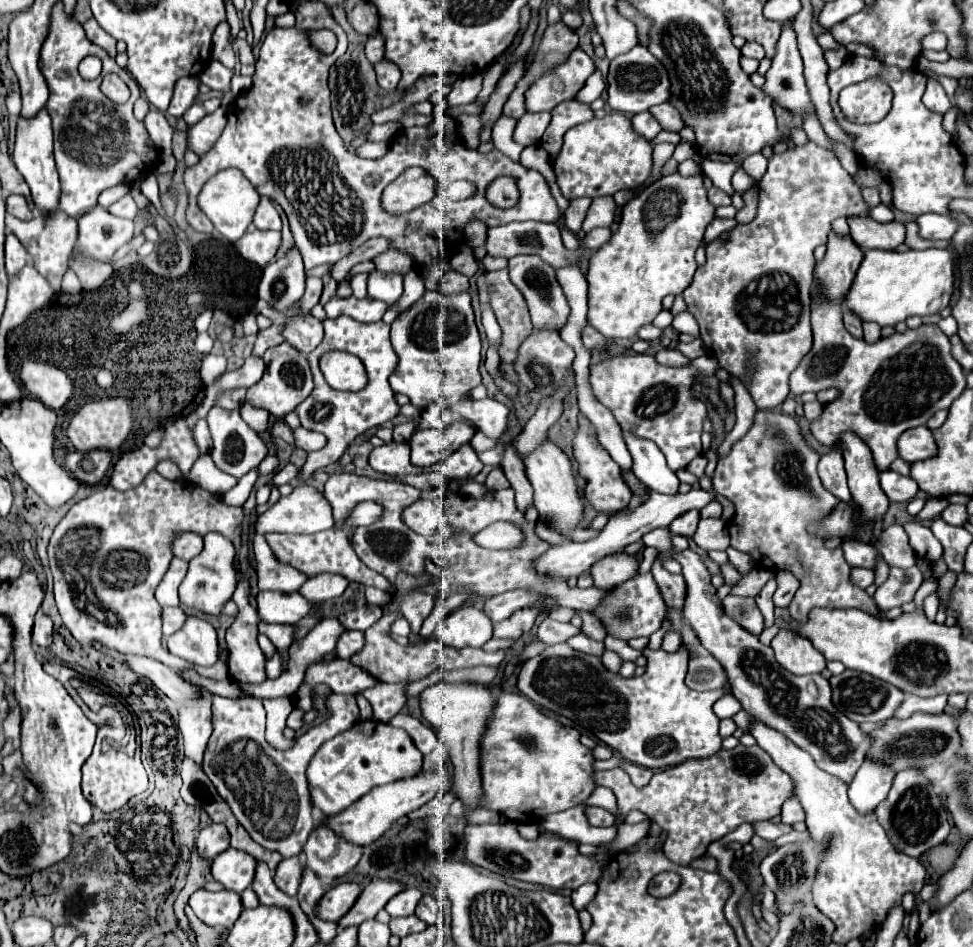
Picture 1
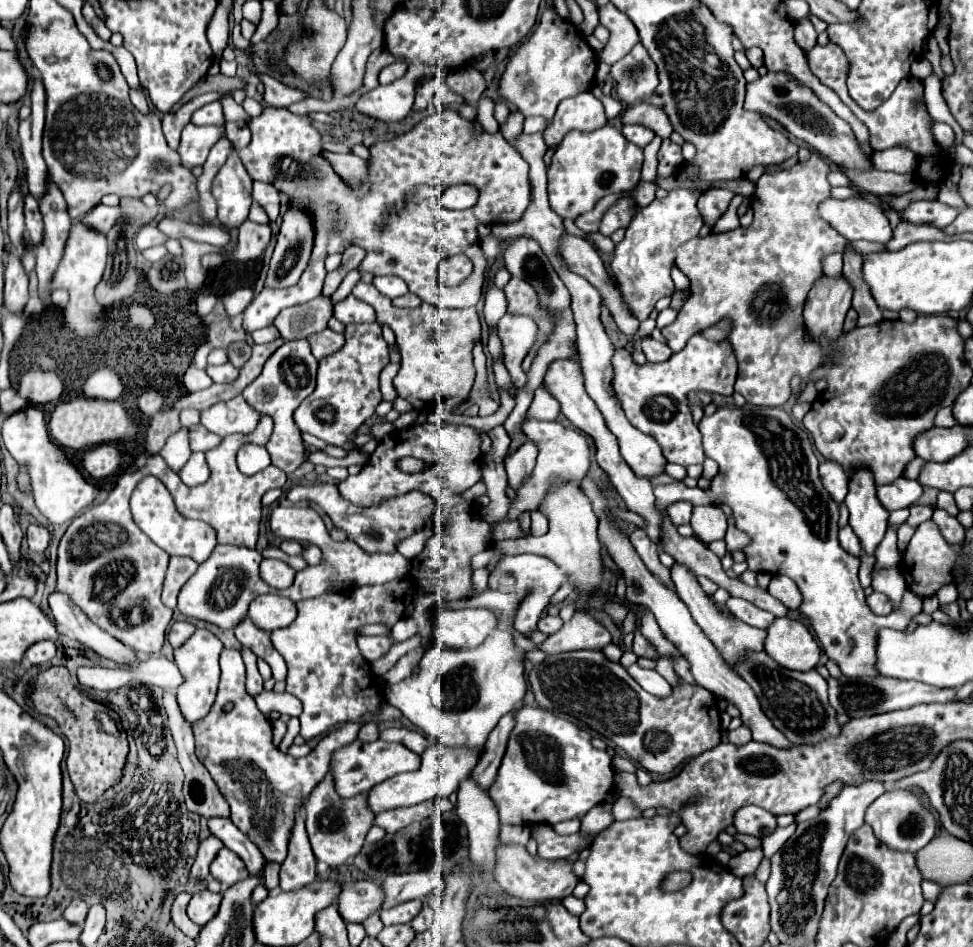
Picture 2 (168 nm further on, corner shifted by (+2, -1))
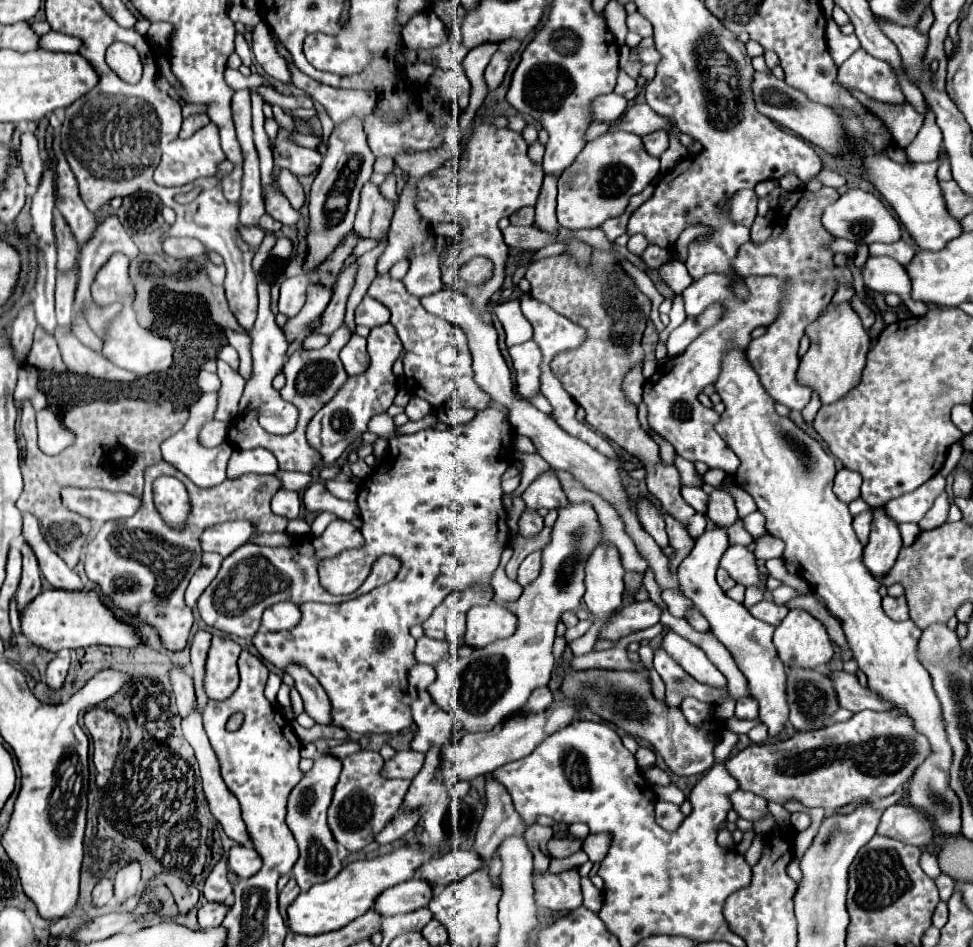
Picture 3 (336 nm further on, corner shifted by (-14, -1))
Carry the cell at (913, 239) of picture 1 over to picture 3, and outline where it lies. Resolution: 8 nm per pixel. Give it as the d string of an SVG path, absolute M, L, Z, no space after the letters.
M900 240L894 244L870 244L870 256L890 256L900 264L908 264L916 254L916 246Z

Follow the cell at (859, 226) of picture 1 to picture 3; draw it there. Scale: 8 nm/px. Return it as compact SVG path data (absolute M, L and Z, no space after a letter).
M848 190L842 194L834 204L826 206L822 216L822 226L830 230L836 238L846 238L852 242L862 244L874 244L874 242L898 242L902 232L898 220L890 214L890 210L884 206L884 202L866 190Z

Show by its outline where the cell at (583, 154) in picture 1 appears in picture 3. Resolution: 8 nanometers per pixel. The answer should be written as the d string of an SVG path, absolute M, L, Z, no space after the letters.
M614 130L586 142L576 160L562 172L558 180L558 222L562 228L580 230L600 226L612 216L620 216L628 198L640 194L656 176L660 160L650 156L642 138L630 132Z

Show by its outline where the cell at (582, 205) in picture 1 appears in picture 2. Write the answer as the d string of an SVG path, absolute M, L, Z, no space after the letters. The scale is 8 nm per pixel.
M608 194L608 196L604 196L596 204L594 210L590 210L590 212L586 212L586 214L582 214L582 216L576 218L576 226L582 228L584 232L598 232L600 218L606 214L608 206L612 206L612 202L616 202L616 198L622 198L622 196L626 196L626 194Z

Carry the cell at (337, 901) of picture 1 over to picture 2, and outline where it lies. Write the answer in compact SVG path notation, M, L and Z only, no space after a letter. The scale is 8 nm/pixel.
M370 880L346 886L338 898L338 910L346 922L364 922L368 916L378 914L384 904L384 890Z

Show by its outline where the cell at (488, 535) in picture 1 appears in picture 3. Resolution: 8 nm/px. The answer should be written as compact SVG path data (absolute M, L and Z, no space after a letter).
M488 408L480 412L488 414L482 414L482 418L474 416L474 420L462 428L428 428L416 434L392 438L380 466L370 472L366 480L362 480L358 492L358 508L364 522L360 532L366 540L366 546L364 550L348 550L346 554L340 554L330 562L340 562L346 556L368 556L370 570L370 564L380 554L396 554L402 560L402 570L392 582L340 604L306 602L300 606L302 620L296 628L278 634L258 632L252 638L262 658L272 662L278 670L284 672L286 664L296 660L318 678L330 698L334 726L338 728L358 734L384 734L408 728L412 714L406 674L416 664L416 660L412 658L414 638L408 634L408 628L422 624L432 614L432 610L442 604L442 600L446 600L446 596L450 596L454 590L490 588L492 574L498 568L510 534L506 526L508 514L502 504L504 492L500 488L500 482L503 473L510 466L512 426L506 428L504 412L500 410Z

